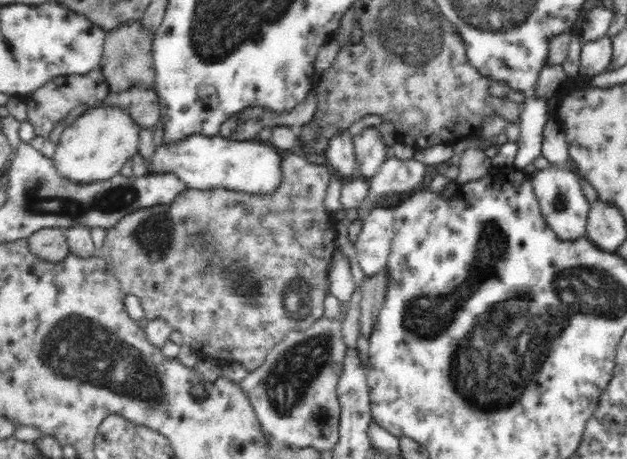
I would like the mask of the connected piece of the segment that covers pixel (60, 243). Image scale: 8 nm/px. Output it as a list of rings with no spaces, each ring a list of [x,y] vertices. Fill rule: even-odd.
[[[59,227],[39,230],[27,239],[28,247],[41,259],[62,261],[71,252],[64,233],[65,229]]]

